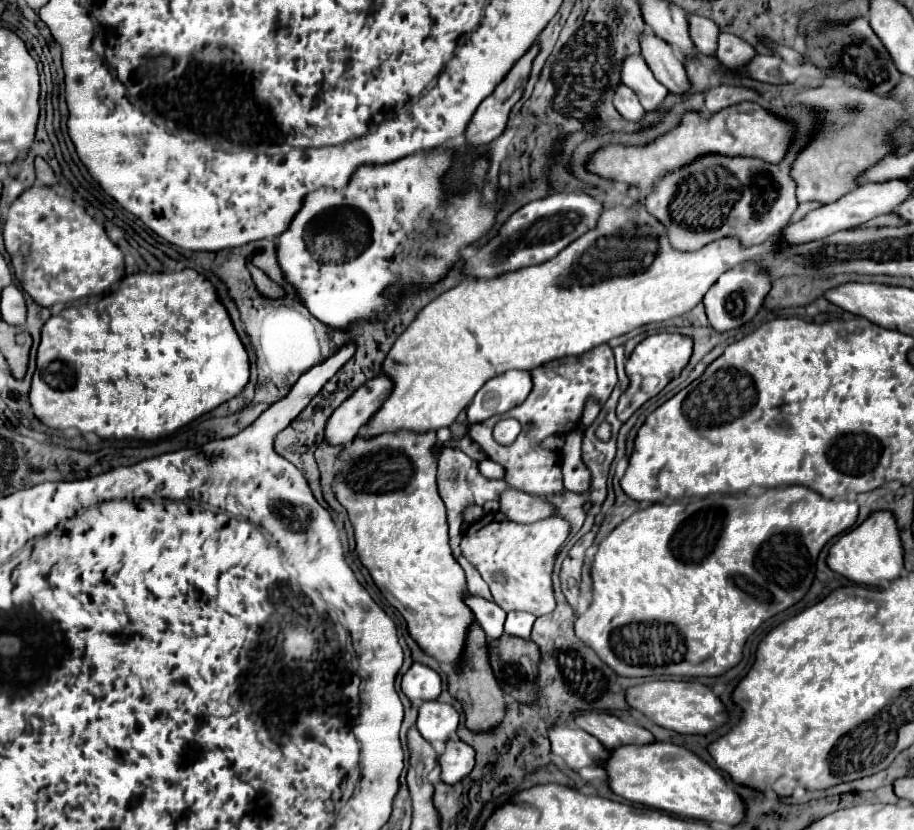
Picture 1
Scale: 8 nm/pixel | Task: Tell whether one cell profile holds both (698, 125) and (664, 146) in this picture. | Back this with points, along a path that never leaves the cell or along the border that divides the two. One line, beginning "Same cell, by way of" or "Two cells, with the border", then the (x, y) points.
Same cell, by way of (684, 141)

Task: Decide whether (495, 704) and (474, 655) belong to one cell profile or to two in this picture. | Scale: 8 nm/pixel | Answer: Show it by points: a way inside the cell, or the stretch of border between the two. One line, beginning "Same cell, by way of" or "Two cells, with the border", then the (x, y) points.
Same cell, by way of (487, 680)

